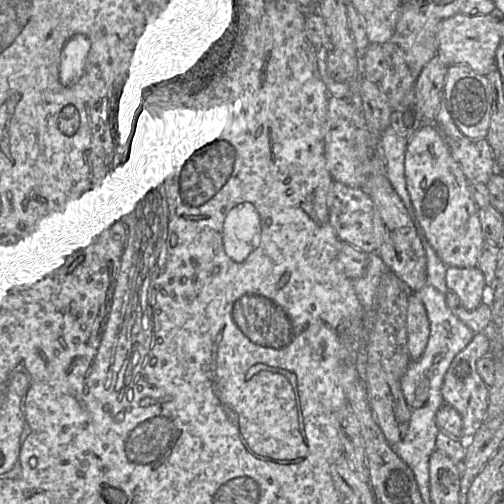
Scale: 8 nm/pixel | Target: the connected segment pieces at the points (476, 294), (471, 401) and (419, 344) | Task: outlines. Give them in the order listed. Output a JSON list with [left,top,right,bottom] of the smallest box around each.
[[446,266,486,310],[441,333,491,440],[407,292,430,361]]

